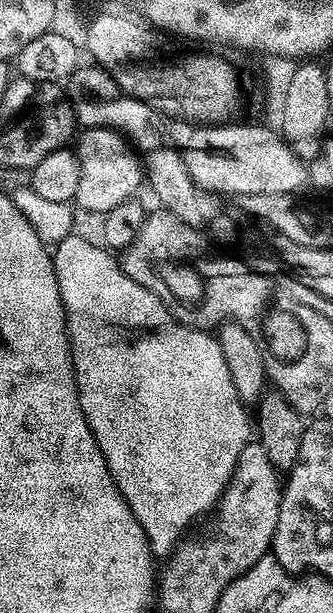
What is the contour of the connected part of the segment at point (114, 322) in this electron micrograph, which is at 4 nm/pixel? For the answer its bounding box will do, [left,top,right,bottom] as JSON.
[52,235,254,559]

